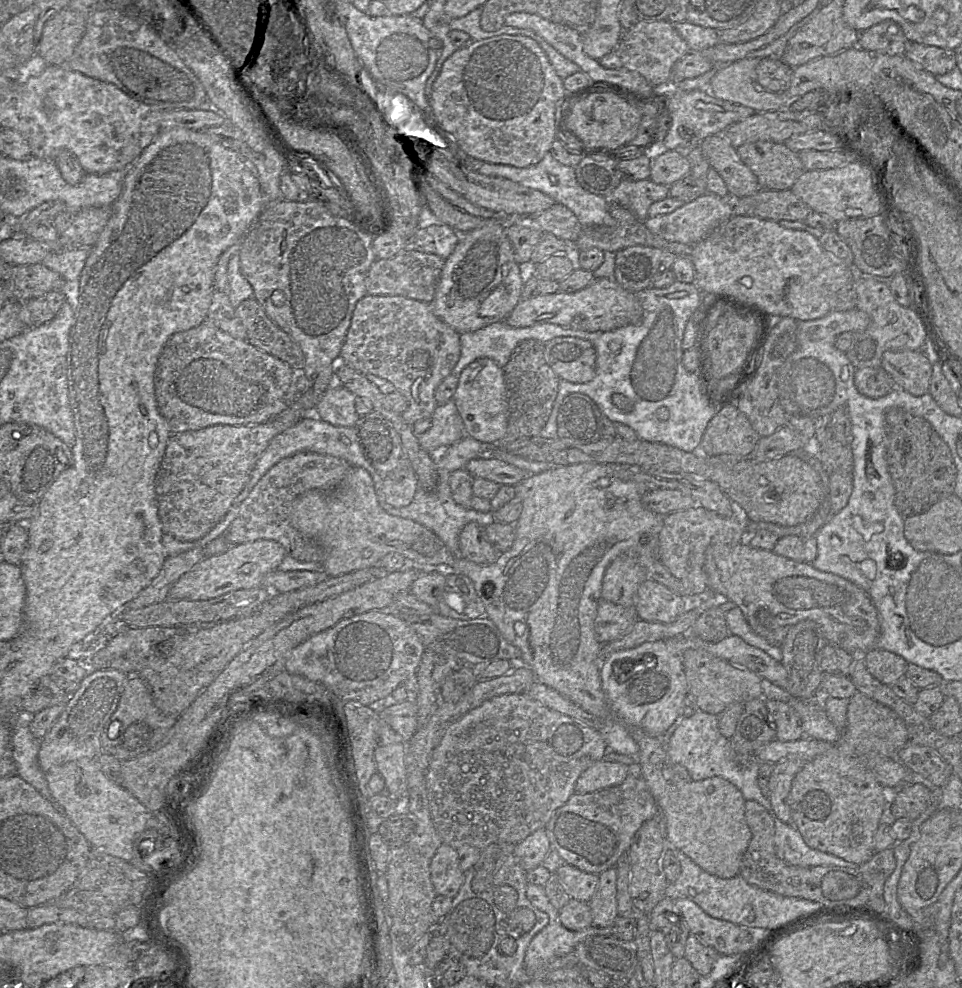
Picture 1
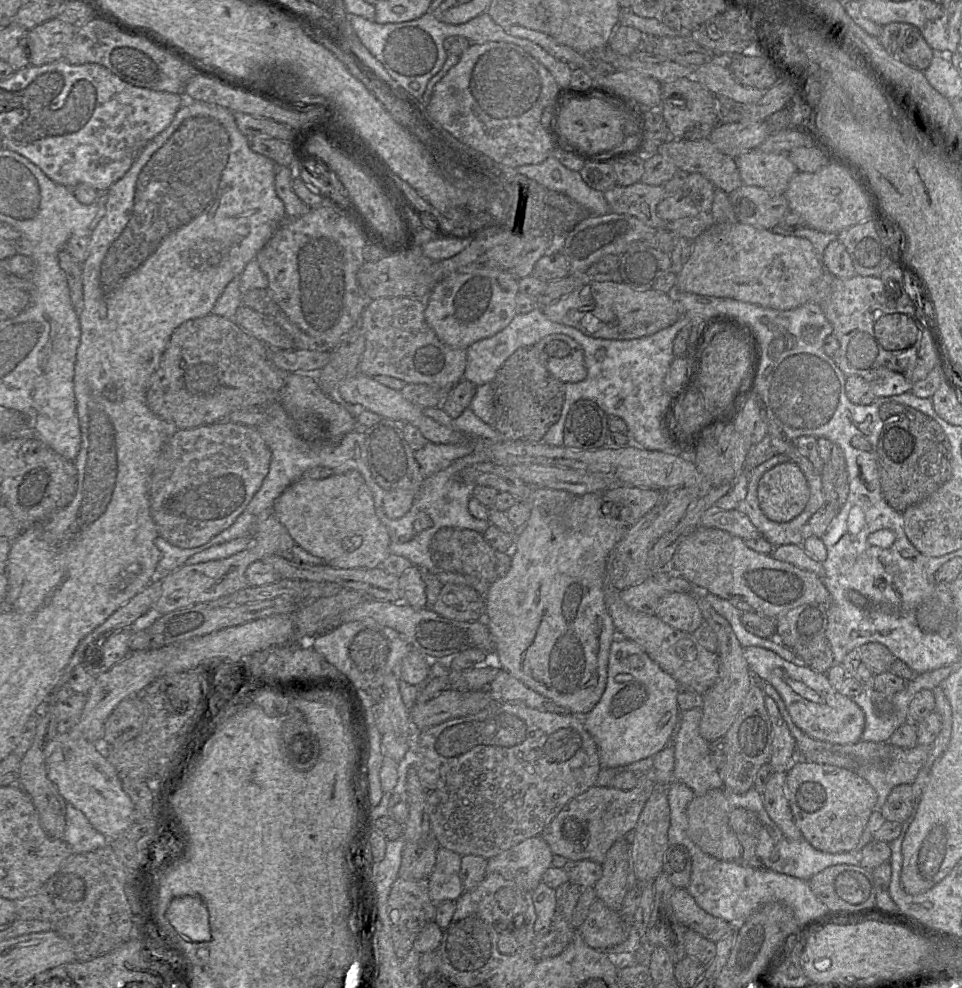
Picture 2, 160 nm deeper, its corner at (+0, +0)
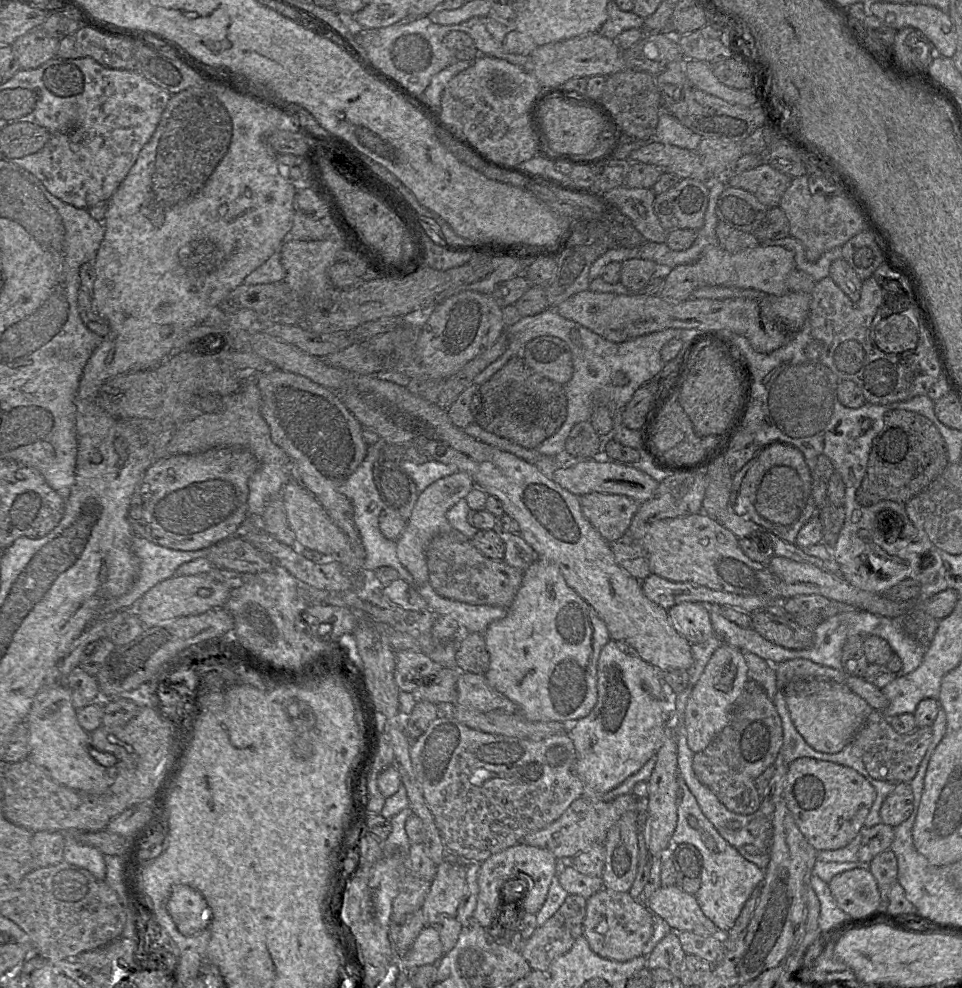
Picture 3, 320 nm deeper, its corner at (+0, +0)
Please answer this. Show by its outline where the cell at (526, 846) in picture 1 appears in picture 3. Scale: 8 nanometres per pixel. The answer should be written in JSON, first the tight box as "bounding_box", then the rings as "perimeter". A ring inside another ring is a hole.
{"bounding_box":[473,842,557,927],"perimeter":[[[524,842],[489,856],[479,864],[477,874],[478,895],[473,918],[482,927],[488,927],[499,903],[500,889],[502,894],[506,894],[507,890],[511,890],[512,887],[529,894],[529,900],[523,902],[523,908],[528,913],[536,914],[545,902],[553,877],[557,875],[555,861],[556,857],[552,852]]]}

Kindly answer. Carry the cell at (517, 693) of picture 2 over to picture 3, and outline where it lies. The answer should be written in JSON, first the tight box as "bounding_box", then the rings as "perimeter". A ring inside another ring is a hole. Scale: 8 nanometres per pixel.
{"bounding_box":[456,672,517,713],"perimeter":[[[460,672],[456,691],[456,704],[465,708],[480,712],[492,710],[502,710],[507,713],[517,712],[517,706],[490,686],[484,674]]]}

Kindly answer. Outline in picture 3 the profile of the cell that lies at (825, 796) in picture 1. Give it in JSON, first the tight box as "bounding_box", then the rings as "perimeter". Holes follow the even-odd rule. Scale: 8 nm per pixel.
{"bounding_box":[783,757,876,850],"perimeter":[[[810,757],[788,765],[783,798],[808,842],[817,850],[848,845],[859,831],[876,799],[876,789],[853,768]]]}

